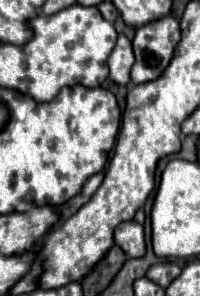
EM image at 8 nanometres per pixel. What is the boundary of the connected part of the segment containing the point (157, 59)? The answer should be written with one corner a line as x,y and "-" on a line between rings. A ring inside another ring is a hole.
164,16
156,22
140,26
132,42
136,54
132,82
142,84
156,80
170,64
178,42
180,42
180,24
172,16

